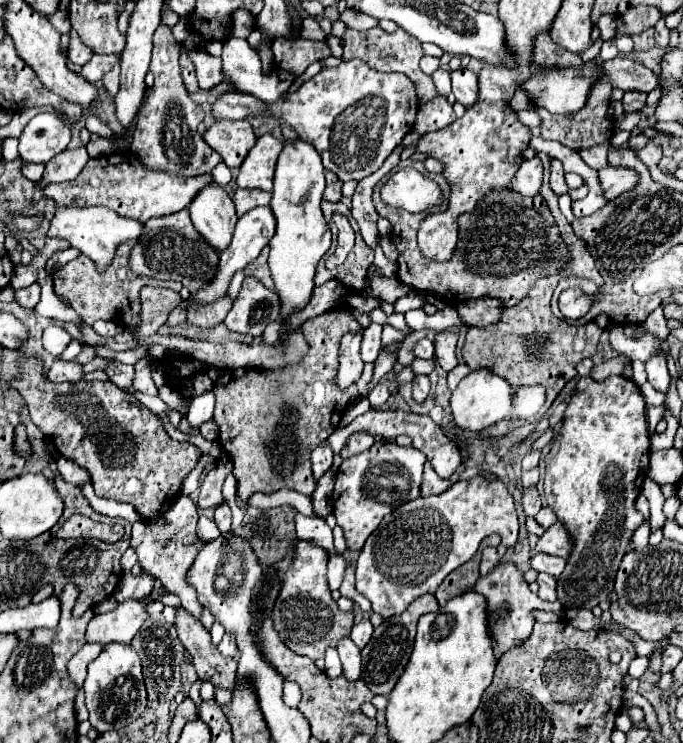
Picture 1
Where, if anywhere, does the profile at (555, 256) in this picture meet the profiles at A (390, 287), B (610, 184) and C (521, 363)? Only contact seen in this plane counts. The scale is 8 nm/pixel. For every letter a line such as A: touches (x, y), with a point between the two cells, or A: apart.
A: touches (403, 282)
B: apart
C: touches (530, 289)

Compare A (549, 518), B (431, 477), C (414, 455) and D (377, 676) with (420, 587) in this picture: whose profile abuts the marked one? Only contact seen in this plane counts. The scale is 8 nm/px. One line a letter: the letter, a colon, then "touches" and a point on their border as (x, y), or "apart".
A: apart
B: touches (438, 493)
C: touches (384, 517)
D: touches (409, 604)

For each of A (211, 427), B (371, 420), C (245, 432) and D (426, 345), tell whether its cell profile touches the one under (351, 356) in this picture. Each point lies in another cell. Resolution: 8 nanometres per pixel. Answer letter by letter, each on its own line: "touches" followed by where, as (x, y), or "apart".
A: apart
B: apart
C: touches (338, 364)
D: apart

